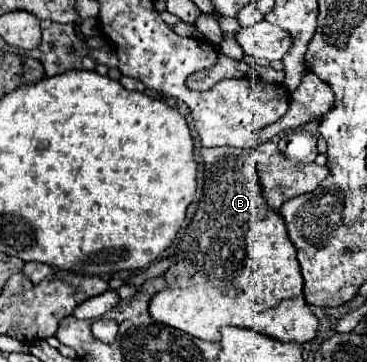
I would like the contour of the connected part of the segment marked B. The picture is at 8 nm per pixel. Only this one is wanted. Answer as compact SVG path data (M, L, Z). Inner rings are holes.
M233 146L201 148L201 156L205 160L203 196L193 220L175 246L175 264L163 274L165 288L149 302L151 318L209 342L219 342L221 326L251 328L281 342L309 342L315 338L319 320L303 298L303 276L299 272L295 246L287 236L285 222L279 210L271 208L263 198L253 150Z

